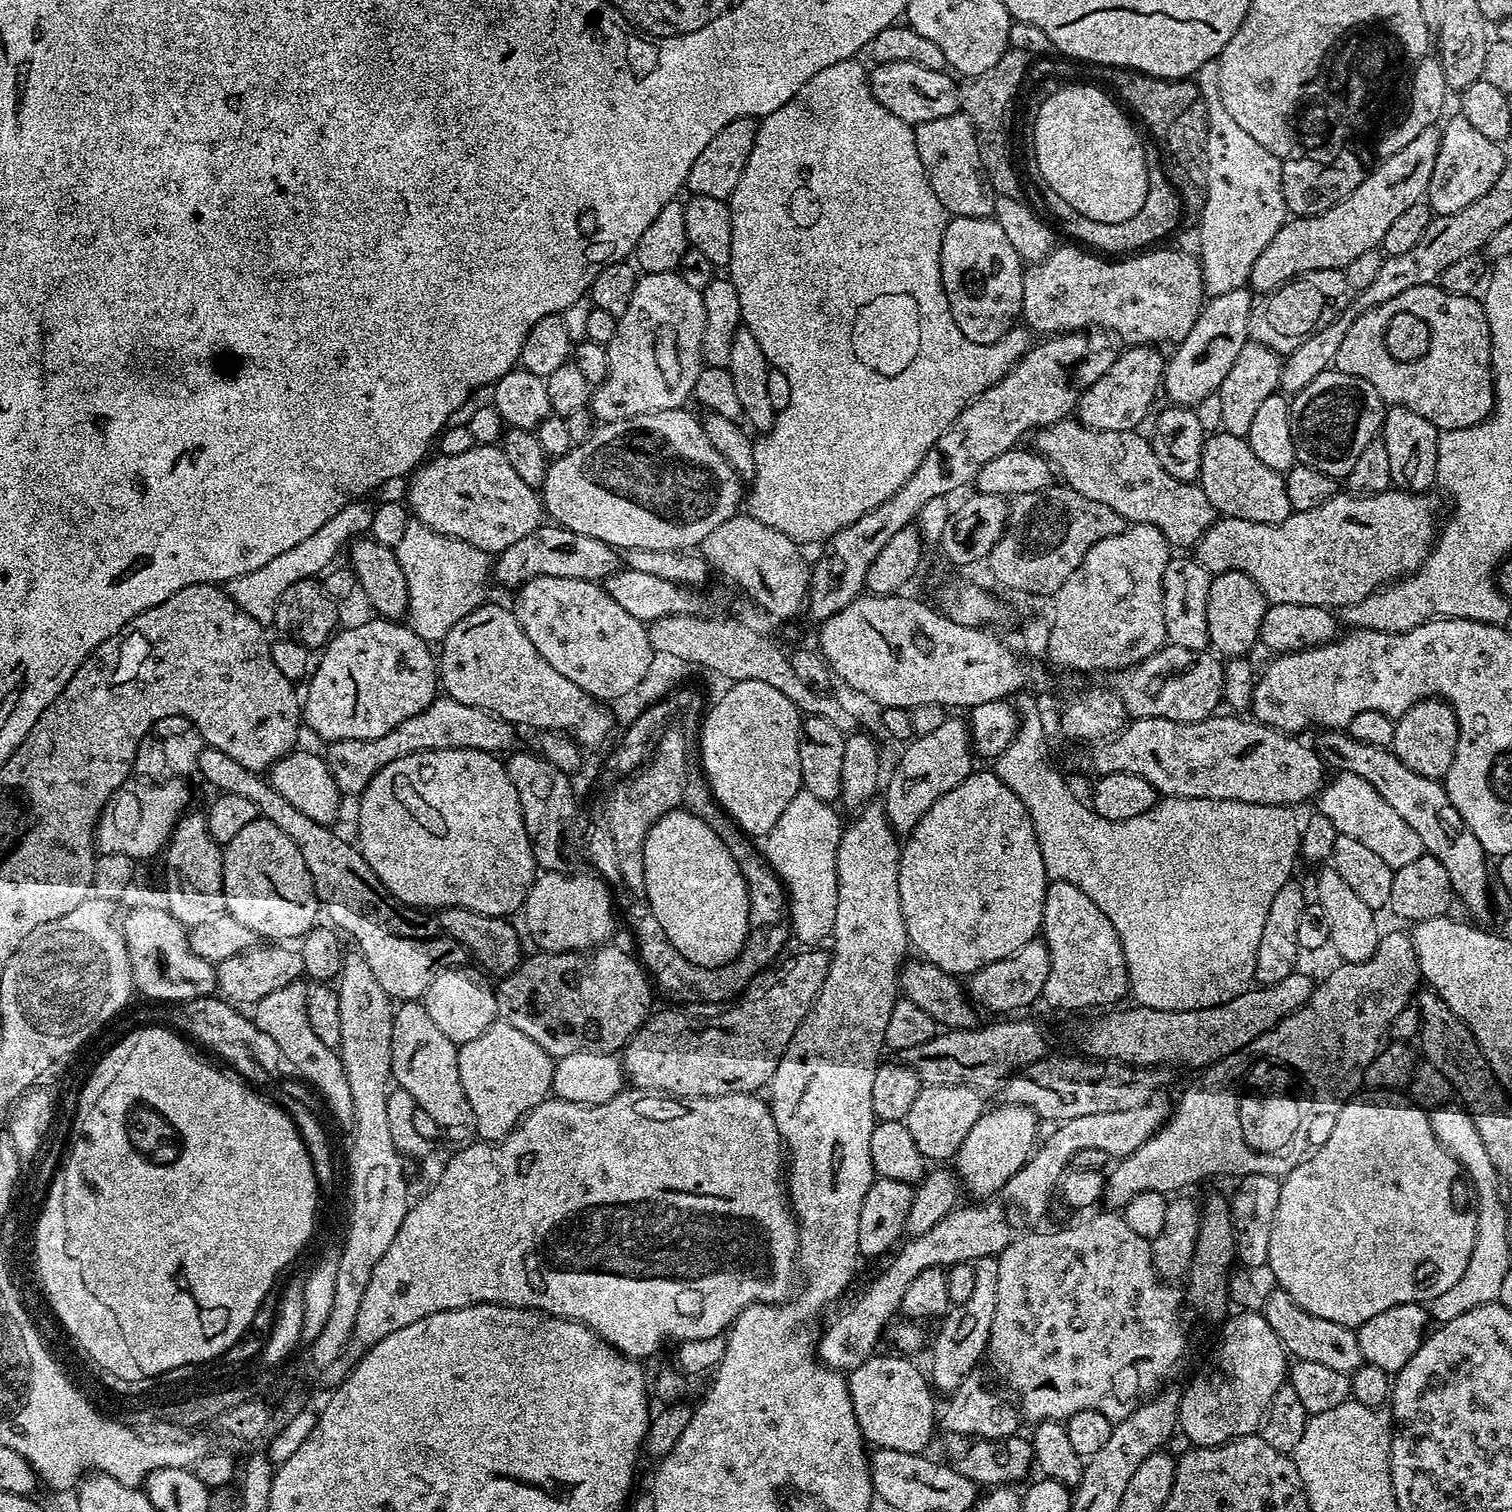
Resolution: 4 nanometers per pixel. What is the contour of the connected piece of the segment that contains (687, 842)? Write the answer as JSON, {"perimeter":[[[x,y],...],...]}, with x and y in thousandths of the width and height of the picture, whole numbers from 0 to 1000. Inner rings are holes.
{"perimeter":[[[440,537],[431,544],[431,548],[427,552],[426,558],[425,590],[433,607],[435,607],[438,612],[440,620],[443,620],[443,626],[446,626],[446,628],[448,628],[451,634],[456,634],[456,636],[462,639],[478,641],[491,628],[496,612],[494,585],[478,554],[475,554],[474,550],[458,537]]]}

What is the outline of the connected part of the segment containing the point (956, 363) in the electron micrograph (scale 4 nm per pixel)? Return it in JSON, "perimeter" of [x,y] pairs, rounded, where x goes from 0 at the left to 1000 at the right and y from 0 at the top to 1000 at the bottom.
{"perimeter":[[[564,38],[552,41],[552,44],[546,44],[546,46],[541,46],[541,49],[538,49],[538,52],[536,52],[536,54],[533,54],[533,57],[530,57],[530,60],[528,60],[528,62],[525,62],[525,65],[522,65],[522,67],[520,67],[520,70],[515,70],[515,73],[512,73],[512,75],[505,77],[501,81],[499,99],[496,99],[496,104],[488,118],[488,123],[485,123],[483,130],[484,157],[483,157],[483,173],[480,176],[480,183],[481,185],[483,185],[485,192],[488,192],[488,202],[489,203],[491,216],[495,217],[496,221],[499,221],[501,229],[504,229],[504,234],[507,234],[509,241],[517,245],[517,247],[520,247],[520,250],[522,252],[522,266],[520,268],[520,271],[513,274],[513,278],[507,287],[503,287],[499,289],[499,311],[500,313],[496,318],[497,326],[495,328],[494,326],[493,328],[493,339],[501,345],[504,345],[507,348],[512,348],[512,351],[517,351],[517,353],[520,353],[530,361],[540,359],[542,360],[543,358],[548,357],[554,351],[567,345],[567,343],[570,343],[570,340],[583,335],[583,332],[586,332],[586,329],[592,327],[602,316],[602,313],[604,313],[604,311],[607,311],[607,308],[610,306],[610,303],[612,303],[615,295],[618,295],[618,292],[620,292],[620,290],[631,280],[634,274],[636,274],[638,269],[646,265],[652,258],[655,258],[655,255],[657,255],[659,252],[662,251],[680,233],[681,230],[684,227],[681,218],[677,216],[671,216],[663,224],[660,224],[660,226],[655,226],[654,228],[642,226],[639,224],[639,221],[636,221],[636,218],[634,218],[634,213],[631,213],[631,208],[628,208],[628,202],[623,189],[622,172],[616,172],[616,167],[611,167],[611,121],[614,118],[611,114],[610,104],[607,104],[607,97],[606,96],[604,83],[597,81],[597,78],[591,78],[591,75],[589,75],[589,73],[586,73],[586,70],[581,69],[578,65],[577,58],[574,56],[575,46],[573,44],[571,46],[568,42],[569,41],[568,39]]]}

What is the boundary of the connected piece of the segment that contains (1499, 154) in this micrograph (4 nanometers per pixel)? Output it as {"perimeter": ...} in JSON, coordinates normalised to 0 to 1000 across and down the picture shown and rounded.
{"perimeter":[[[959,77],[952,85],[952,99],[943,128],[943,134],[950,143],[962,142],[972,136],[972,134],[978,134],[978,131],[980,131],[980,128],[988,123],[996,108],[992,95],[985,94],[985,91],[982,91],[976,83],[972,83],[968,77]]]}

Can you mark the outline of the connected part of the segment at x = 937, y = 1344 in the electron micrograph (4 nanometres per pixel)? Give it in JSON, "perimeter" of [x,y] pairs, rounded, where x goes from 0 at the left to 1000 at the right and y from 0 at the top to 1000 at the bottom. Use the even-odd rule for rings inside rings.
{"perimeter":[[[653,831],[643,836],[644,853],[642,858],[636,862],[630,862],[621,874],[619,884],[616,884],[616,907],[615,915],[620,921],[628,922],[636,917],[640,910],[646,907],[646,901],[651,899],[653,894],[653,880],[657,874],[657,860],[660,859],[660,835],[658,831]]]}

